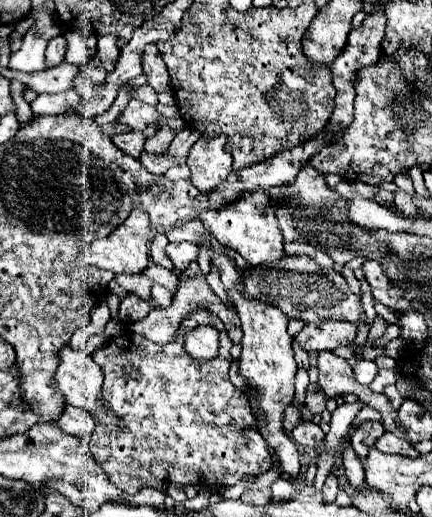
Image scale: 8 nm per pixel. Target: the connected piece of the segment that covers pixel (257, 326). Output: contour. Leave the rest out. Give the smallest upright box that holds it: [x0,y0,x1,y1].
[211,251,301,479]

